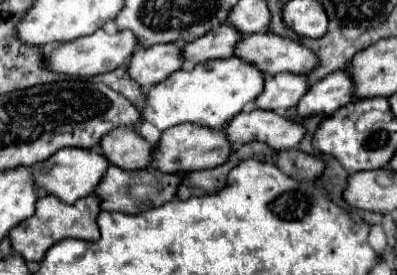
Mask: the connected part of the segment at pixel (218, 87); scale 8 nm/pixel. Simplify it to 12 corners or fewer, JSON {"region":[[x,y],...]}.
{"region":[[240,58],[176,70],[140,122],[222,128],[264,86]]}

